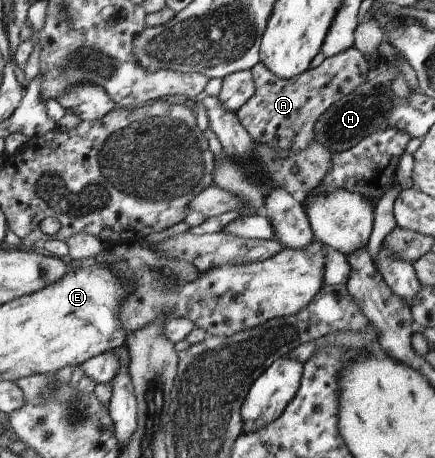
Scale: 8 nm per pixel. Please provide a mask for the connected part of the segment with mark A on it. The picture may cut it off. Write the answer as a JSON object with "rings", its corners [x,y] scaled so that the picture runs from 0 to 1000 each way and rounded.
{"rings":[[[814,98],[795,111],[754,122],[722,151],[706,151],[674,170],[641,170],[602,135],[575,155],[586,181],[584,207],[543,247],[556,277],[586,310],[605,312],[632,328],[692,332],[726,299],[731,258],[782,214],[809,203],[837,183],[851,135]]]}

